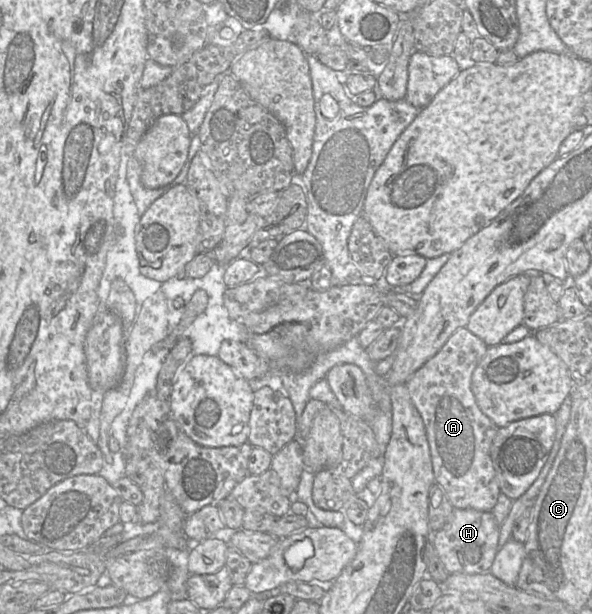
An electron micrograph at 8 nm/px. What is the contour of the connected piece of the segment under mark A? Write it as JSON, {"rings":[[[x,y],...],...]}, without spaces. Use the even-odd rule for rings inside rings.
{"rings":[[[466,327],[460,328],[451,335],[440,351],[405,383],[411,401],[426,429],[435,482],[443,488],[455,509],[471,508],[491,512],[501,493],[490,455],[491,446],[499,428],[480,410],[471,388],[473,373],[488,348],[482,339]]]}

